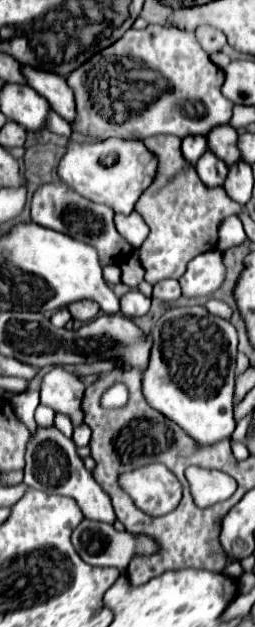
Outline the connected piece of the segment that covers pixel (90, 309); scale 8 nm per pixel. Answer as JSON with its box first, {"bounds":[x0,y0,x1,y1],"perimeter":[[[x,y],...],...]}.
{"bounds":[67,300,99,322],"perimeter":[[[83,300],[83,302],[77,302],[77,304],[69,304],[67,306],[71,316],[79,322],[89,322],[93,318],[97,318],[99,314],[99,304],[93,302],[93,300]]]}

